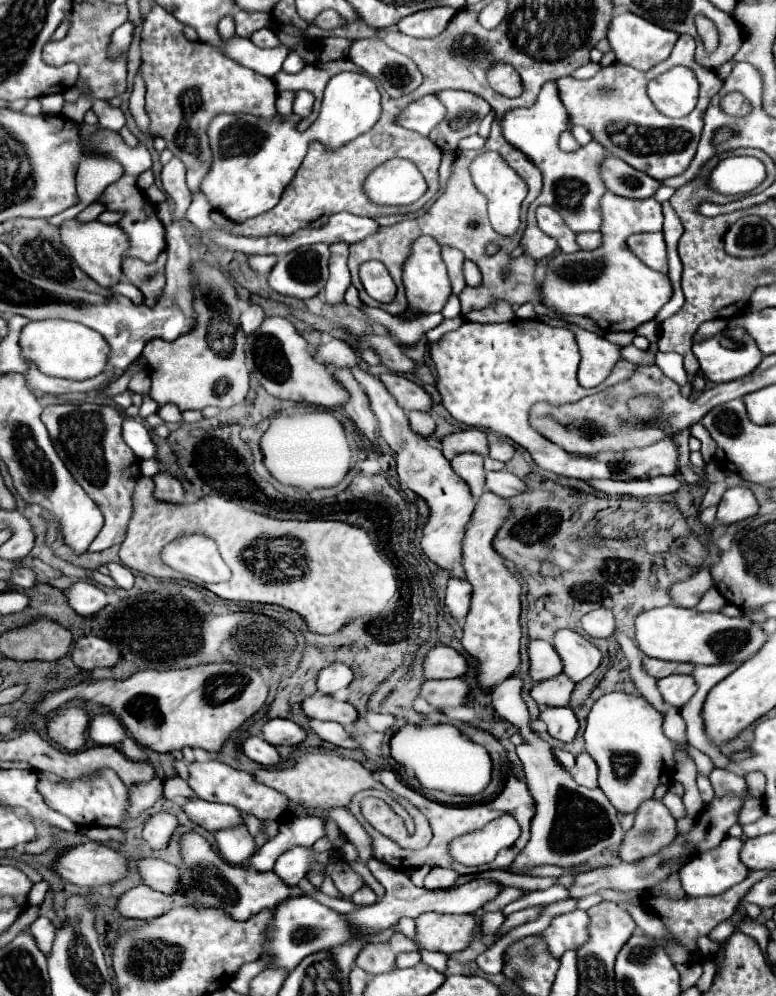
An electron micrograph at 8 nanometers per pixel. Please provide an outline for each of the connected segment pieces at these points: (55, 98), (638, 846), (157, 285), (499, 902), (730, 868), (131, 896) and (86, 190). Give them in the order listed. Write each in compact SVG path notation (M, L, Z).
M62 94L44 96L44 98L40 98L40 102L42 102L42 112L46 112L46 114L60 114L62 112L62 104L64 104Z
M646 800L638 812L634 826L626 832L620 844L620 858L640 860L656 852L676 834L676 820L660 800Z
M162 252L152 264L144 264L136 258L124 258L122 262L124 278L142 290L144 300L148 300L148 304L152 304L152 300L156 300L156 296L160 296L164 288L164 264L166 252Z
M502 888L500 896L498 896L496 900L492 900L492 904L486 904L486 906L484 906L484 910L486 910L486 912L502 910L506 904L510 904L510 902L518 900L520 896L522 896L522 890L518 890L518 888Z
M724 838L720 848L716 848L716 852L706 852L700 856L694 856L684 868L680 868L678 876L682 882L682 888L688 896L720 896L724 894L728 888L732 888L734 884L742 882L748 876L748 868L744 866L744 862L740 860L740 850L742 850L744 842L738 838Z
M136 886L130 888L128 892L124 892L118 900L116 900L116 910L120 916L124 918L138 918L138 920L150 920L154 916L158 916L160 912L164 912L172 906L172 898L160 894L148 886Z
M94 154L84 156L78 166L78 176L76 176L80 204L68 208L66 212L58 216L52 216L48 224L60 226L62 222L72 220L78 212L82 212L88 204L92 204L110 184L114 184L122 174L124 174L122 166L106 156L94 156Z

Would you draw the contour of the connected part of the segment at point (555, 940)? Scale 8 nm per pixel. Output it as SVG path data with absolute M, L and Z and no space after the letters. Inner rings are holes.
M584 910L556 916L542 934L550 952L560 958L566 950L578 950L588 940L588 916Z

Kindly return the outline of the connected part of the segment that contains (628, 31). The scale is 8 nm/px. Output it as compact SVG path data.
M620 12L612 18L610 26L608 26L608 32L606 32L606 38L616 54L616 60L636 68L636 70L642 70L642 72L648 72L650 68L654 68L658 62L666 60L678 40L678 34L672 32L672 30L664 30L632 12Z

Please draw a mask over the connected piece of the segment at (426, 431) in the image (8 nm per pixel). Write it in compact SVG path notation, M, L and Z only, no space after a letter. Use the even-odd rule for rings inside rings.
M410 412L410 426L424 438L428 438L436 428L434 418L428 412Z

